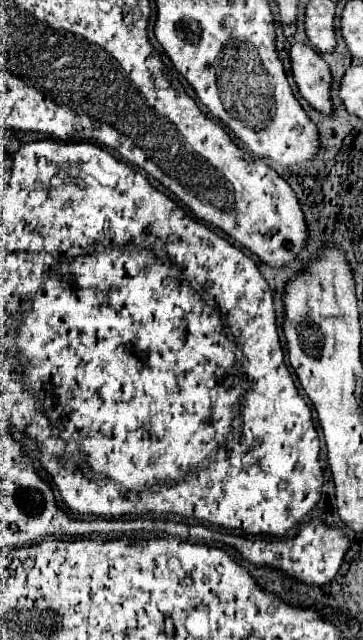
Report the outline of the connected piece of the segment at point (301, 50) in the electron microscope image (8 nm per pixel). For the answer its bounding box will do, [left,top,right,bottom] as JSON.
[289,43,331,113]

